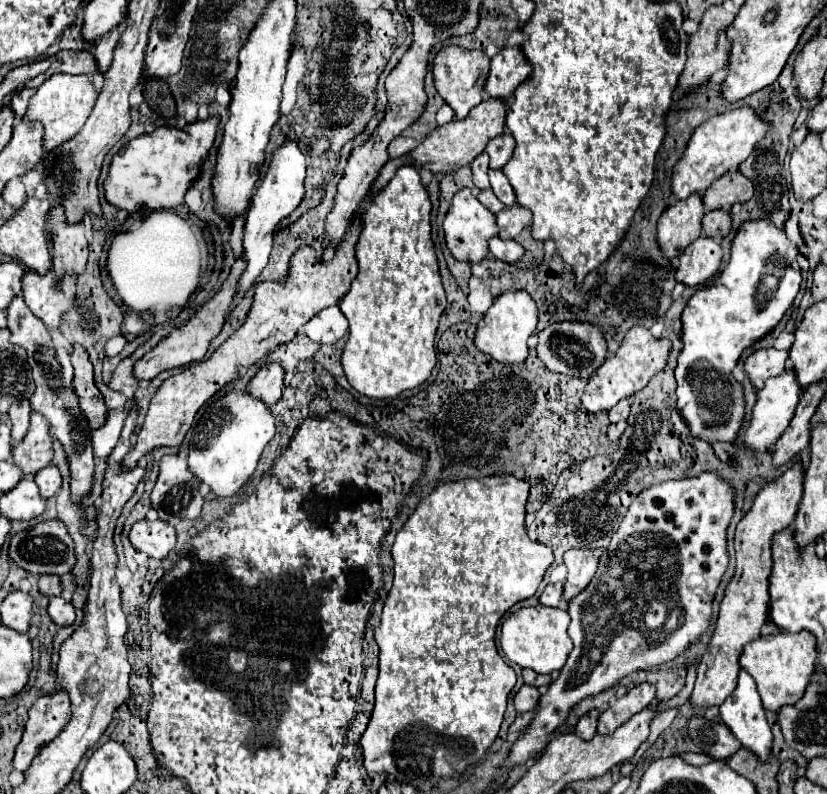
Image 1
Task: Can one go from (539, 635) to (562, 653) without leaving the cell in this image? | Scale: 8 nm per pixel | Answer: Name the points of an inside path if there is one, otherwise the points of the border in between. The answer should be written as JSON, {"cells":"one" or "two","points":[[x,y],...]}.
{"cells":"one","points":[[562,640]]}

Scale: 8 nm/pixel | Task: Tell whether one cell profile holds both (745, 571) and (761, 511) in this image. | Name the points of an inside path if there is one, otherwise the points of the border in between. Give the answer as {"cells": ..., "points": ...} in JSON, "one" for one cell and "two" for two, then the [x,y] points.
{"cells":"one","points":[[748,544]]}

